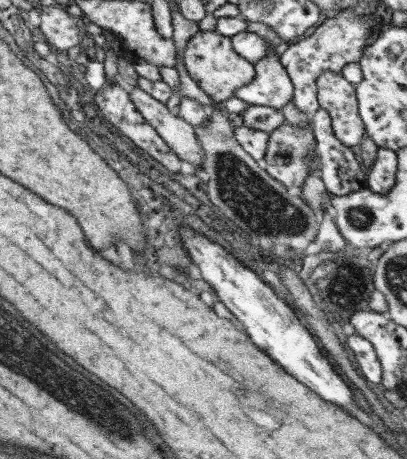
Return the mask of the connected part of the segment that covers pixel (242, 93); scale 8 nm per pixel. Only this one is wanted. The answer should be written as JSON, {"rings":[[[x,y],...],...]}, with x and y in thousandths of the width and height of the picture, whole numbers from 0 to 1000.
{"rings":[[[656,120],[624,139],[624,170],[575,196],[577,214],[614,229],[690,237],[720,214],[720,181],[681,120]]]}

